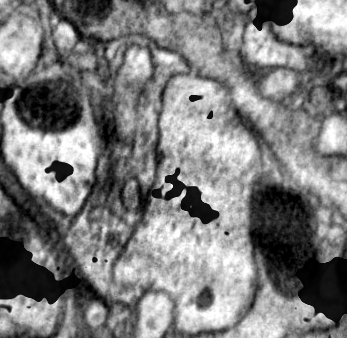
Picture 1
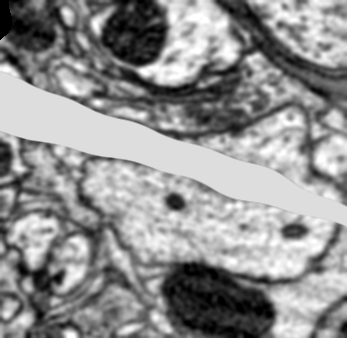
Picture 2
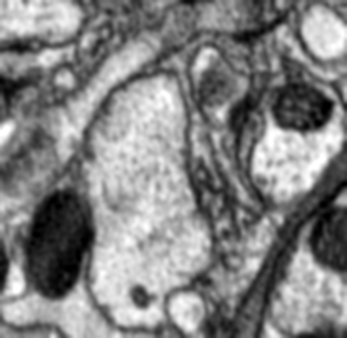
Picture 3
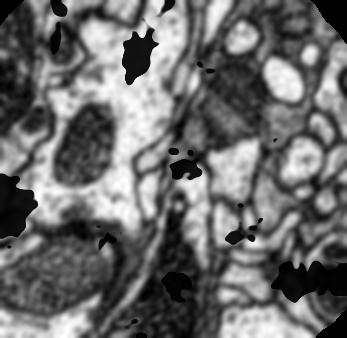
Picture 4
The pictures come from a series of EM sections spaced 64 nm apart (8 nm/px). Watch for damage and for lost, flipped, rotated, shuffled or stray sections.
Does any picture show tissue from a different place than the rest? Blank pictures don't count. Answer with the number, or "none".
4

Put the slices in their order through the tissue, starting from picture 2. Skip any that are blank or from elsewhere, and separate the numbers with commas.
2, 1, 3

